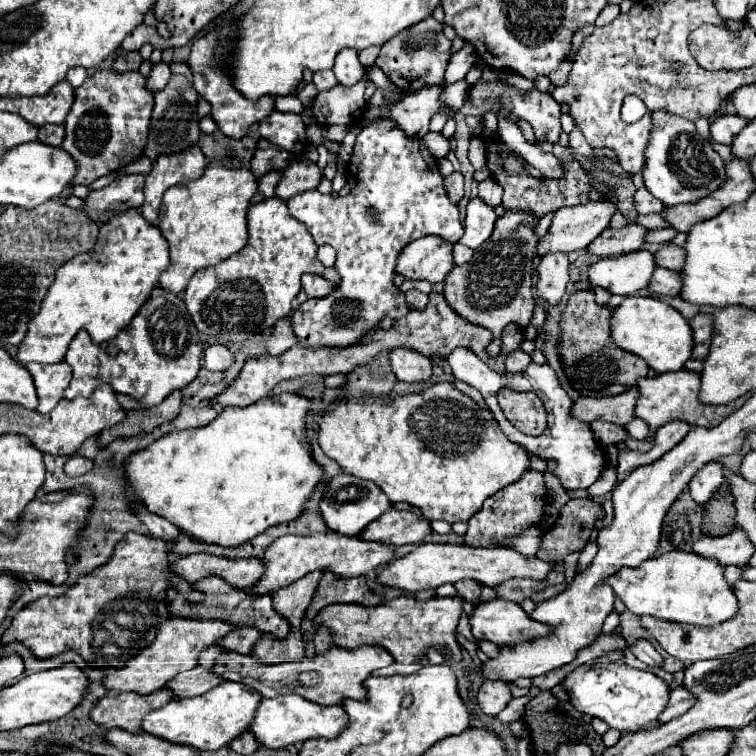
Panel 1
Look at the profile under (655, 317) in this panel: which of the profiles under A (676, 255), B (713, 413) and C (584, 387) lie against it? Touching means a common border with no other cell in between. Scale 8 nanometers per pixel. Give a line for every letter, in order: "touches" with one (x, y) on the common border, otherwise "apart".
A: apart
B: touches (670, 371)
C: touches (619, 347)

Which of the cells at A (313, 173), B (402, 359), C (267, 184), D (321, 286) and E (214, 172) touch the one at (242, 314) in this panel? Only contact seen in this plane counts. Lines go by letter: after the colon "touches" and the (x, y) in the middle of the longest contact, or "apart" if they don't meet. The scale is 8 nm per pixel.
A: touches (279, 197)
B: apart
C: touches (261, 200)
D: touches (307, 273)
E: touches (227, 257)

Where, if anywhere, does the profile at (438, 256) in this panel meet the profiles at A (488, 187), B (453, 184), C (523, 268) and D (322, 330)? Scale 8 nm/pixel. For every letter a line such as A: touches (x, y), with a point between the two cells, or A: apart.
A: apart
B: apart
C: touches (448, 274)
D: touches (417, 239)

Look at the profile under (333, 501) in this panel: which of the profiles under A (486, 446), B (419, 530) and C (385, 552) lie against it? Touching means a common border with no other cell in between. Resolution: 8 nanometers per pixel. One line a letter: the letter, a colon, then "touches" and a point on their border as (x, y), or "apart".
A: touches (373, 482)
B: touches (375, 519)
C: touches (342, 533)

